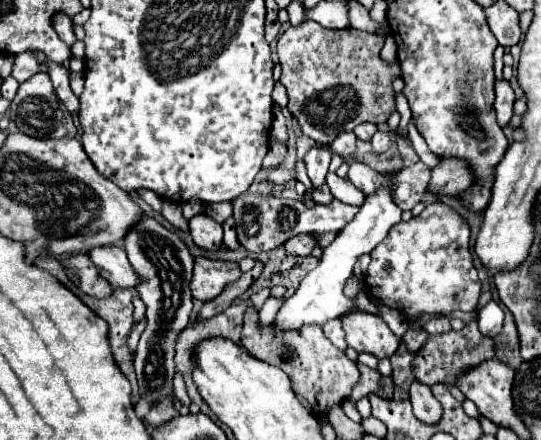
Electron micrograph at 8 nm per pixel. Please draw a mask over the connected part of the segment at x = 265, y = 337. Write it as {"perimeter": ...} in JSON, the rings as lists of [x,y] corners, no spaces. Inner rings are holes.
{"perimeter":[[[252,306],[248,308],[244,318],[242,346],[250,356],[282,368],[292,382],[292,390],[310,402],[314,414],[328,414],[334,404],[340,404],[352,392],[354,384],[360,378],[356,362],[348,360],[342,350],[332,346],[332,342],[324,338],[320,326],[306,326],[292,332],[274,330],[274,326],[260,330],[258,312]]]}

